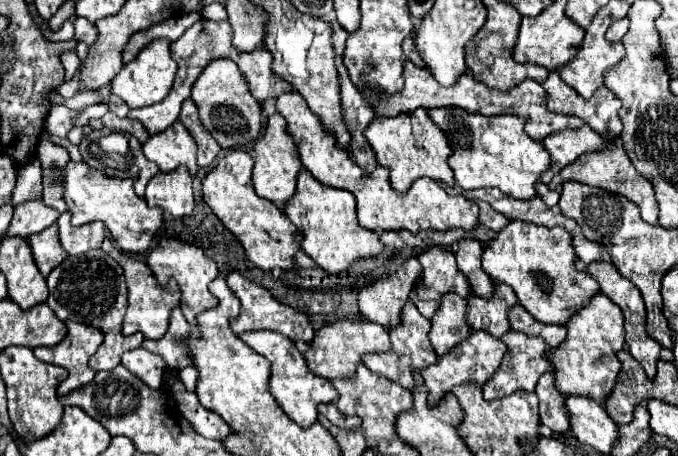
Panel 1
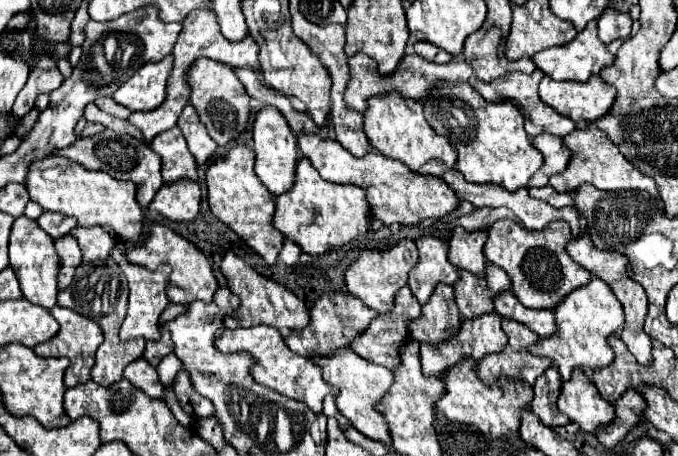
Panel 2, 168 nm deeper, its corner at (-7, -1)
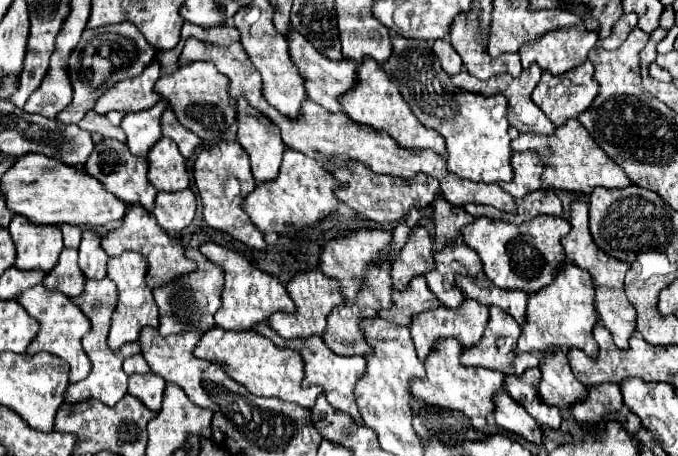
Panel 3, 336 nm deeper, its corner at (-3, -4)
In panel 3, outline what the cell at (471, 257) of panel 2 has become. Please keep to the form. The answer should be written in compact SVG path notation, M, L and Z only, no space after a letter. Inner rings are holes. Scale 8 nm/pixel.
M437 196L431 204L433 208L433 222L435 222L435 236L433 244L435 250L443 250L447 240L461 240L461 228L473 222L473 216L467 214L463 208L453 208L443 196Z

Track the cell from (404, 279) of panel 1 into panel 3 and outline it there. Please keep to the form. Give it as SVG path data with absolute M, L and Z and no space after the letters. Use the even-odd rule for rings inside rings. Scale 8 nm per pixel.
M359 228L359 230L353 230L353 232L345 234L345 236L329 240L323 246L323 250L319 254L319 268L321 268L323 274L331 276L333 280L337 280L341 284L341 294L347 300L355 300L357 292L361 290L365 266L373 264L371 258L377 252L385 250L389 244L391 244L391 232L385 232L385 230L379 230L379 228Z

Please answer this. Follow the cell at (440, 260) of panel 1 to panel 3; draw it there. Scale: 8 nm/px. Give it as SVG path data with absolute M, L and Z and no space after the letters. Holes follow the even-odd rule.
M417 224L391 266L393 288L405 290L413 276L427 274L429 270L433 270L433 244L427 230Z

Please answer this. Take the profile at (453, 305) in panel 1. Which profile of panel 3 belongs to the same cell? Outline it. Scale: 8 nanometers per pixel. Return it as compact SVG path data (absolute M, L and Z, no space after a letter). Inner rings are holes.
M415 276L409 282L409 288L405 292L393 290L393 304L387 310L381 310L379 316L385 320L391 320L393 324L407 326L411 322L411 316L417 316L425 310L437 308L439 300L429 290L425 276Z

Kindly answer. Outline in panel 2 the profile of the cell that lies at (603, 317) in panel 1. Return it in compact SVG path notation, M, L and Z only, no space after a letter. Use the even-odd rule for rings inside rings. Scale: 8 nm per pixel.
M593 277L589 285L569 293L569 297L565 297L565 301L557 305L553 313L555 313L559 333L549 339L539 339L529 351L537 357L549 357L557 365L557 371L563 381L569 381L573 369L577 367L583 371L589 371L589 369L601 369L613 363L615 355L607 339L623 329L625 315L623 315L621 303L617 301L617 297L613 295L607 283Z

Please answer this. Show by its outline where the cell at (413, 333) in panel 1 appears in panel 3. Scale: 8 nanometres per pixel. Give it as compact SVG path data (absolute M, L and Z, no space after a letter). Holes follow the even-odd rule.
M369 268L369 276L365 276L365 288L361 290L361 296L357 296L357 300L349 302L345 300L345 304L341 304L341 308L333 308L333 312L329 314L329 320L327 320L327 328L325 328L325 336L323 336L323 342L327 344L327 348L335 354L341 354L341 356L365 356L371 352L371 348L367 346L365 338L363 338L363 332L359 328L361 320L365 318L375 318L379 310L383 308L389 308L391 306L391 276L389 276L389 268Z

